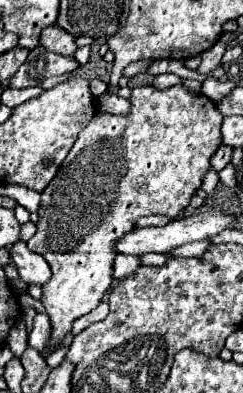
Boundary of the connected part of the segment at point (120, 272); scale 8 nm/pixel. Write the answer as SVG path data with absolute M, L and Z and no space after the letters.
M115 256L113 260L113 278L125 278L139 268L141 256Z

